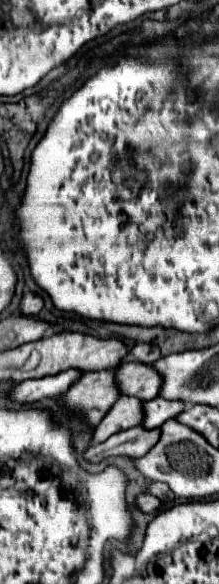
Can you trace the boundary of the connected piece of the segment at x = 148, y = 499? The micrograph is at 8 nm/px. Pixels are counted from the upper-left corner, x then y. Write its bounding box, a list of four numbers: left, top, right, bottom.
[137,493,161,513]

